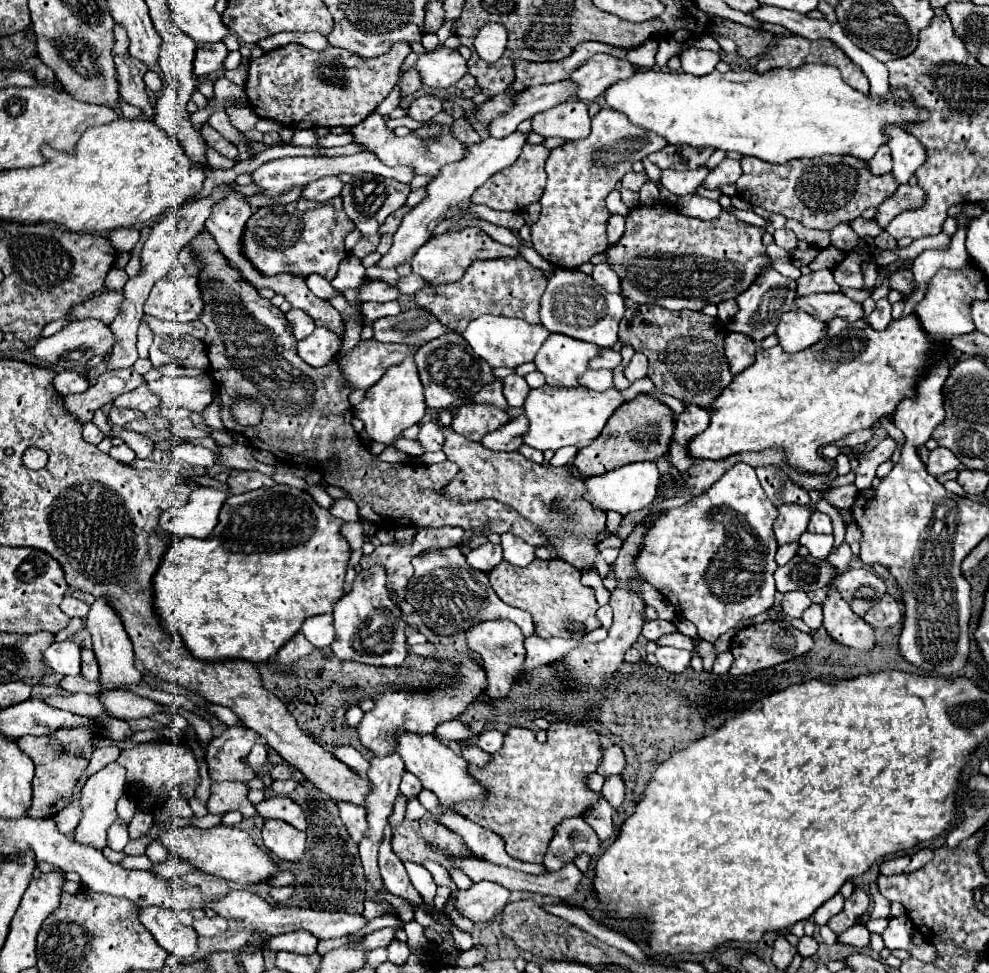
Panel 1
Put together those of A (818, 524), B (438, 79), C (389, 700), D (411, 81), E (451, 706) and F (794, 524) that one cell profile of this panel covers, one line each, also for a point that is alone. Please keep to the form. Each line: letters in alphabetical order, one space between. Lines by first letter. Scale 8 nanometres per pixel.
A
B
C E
D
F

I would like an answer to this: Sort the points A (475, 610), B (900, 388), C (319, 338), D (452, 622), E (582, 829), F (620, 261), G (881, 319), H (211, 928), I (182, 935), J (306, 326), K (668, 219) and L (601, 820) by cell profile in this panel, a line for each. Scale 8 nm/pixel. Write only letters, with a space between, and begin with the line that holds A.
A D
B
C
E
F K
G
H
I
J
L

